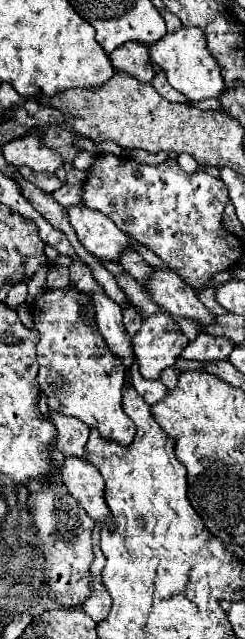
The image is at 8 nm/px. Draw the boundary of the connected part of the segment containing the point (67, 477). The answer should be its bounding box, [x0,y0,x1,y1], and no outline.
[61,458,115,532]

